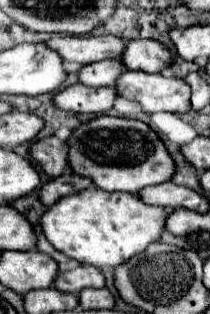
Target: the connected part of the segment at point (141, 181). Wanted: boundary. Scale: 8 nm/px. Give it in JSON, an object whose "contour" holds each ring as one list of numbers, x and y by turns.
{"contour":[[98,116,74,128,66,142,70,148,70,168,80,176,90,178,106,192,138,194,142,188,166,182,174,174,174,160,168,156,162,140,148,124,140,120]]}

